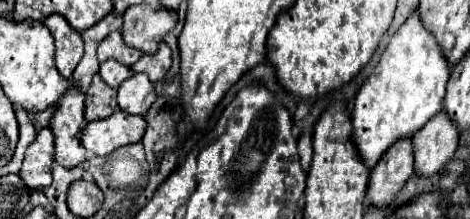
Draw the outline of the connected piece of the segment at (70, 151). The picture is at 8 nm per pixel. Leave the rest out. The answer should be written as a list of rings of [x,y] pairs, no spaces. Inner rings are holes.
[[[70,87],[70,91],[60,97],[60,103],[56,103],[54,115],[48,125],[54,133],[54,159],[66,169],[82,165],[86,159],[86,149],[80,143],[80,133],[86,123],[84,93],[80,93],[76,87]]]

